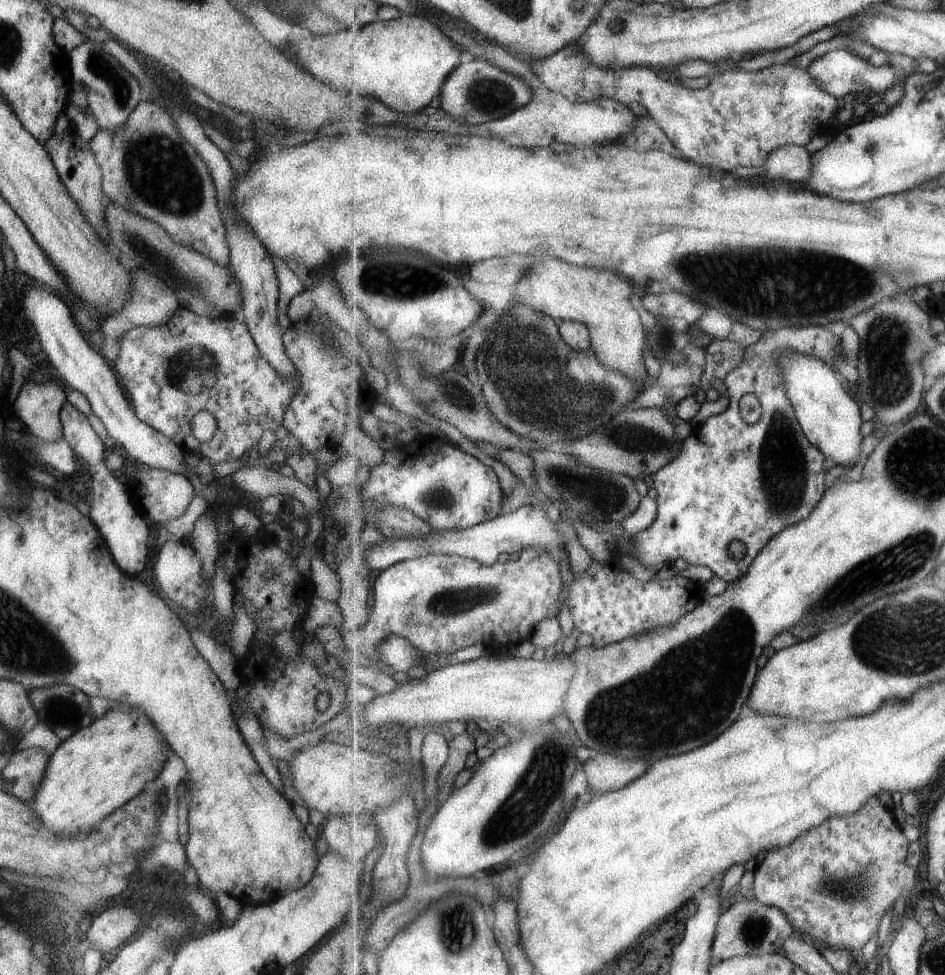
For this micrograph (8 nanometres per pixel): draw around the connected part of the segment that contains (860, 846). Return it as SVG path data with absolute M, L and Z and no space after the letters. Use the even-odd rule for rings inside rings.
M877 795L870 798L855 814L835 815L832 820L802 834L788 848L774 848L754 865L754 889L756 897L764 904L782 908L795 928L808 939L813 941L818 938L819 942L826 941L840 949L858 950L868 944L870 938L879 931L882 918L894 907L900 896L907 898L910 904L919 893L928 888L924 868L910 868L908 856L910 840L898 823L895 808Z

